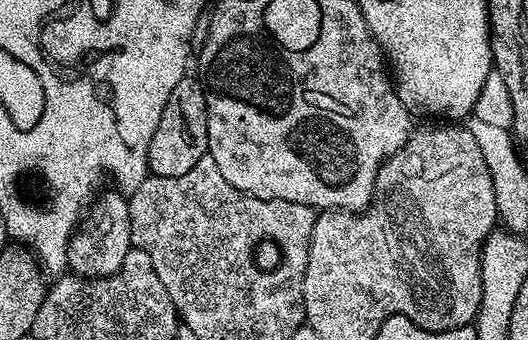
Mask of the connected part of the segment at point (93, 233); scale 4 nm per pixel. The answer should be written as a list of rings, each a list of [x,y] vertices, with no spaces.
[[[113,190],[93,205],[94,216],[74,233],[66,248],[67,265],[75,275],[89,279],[110,276],[118,272],[124,258],[133,247],[131,242],[131,216],[129,201],[123,193]]]

